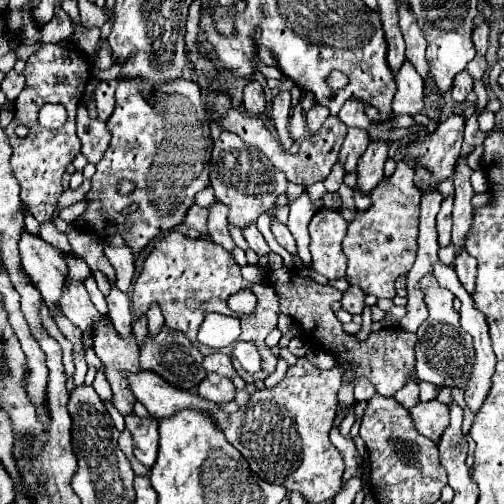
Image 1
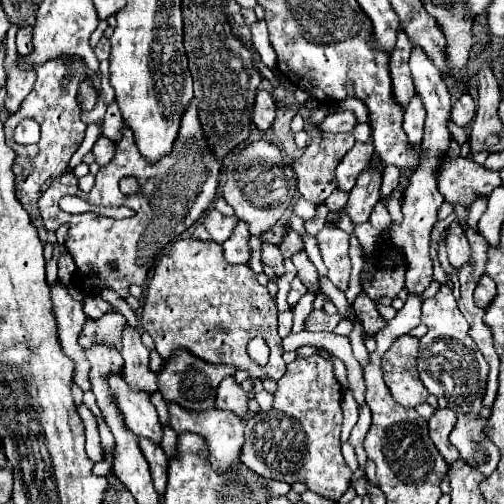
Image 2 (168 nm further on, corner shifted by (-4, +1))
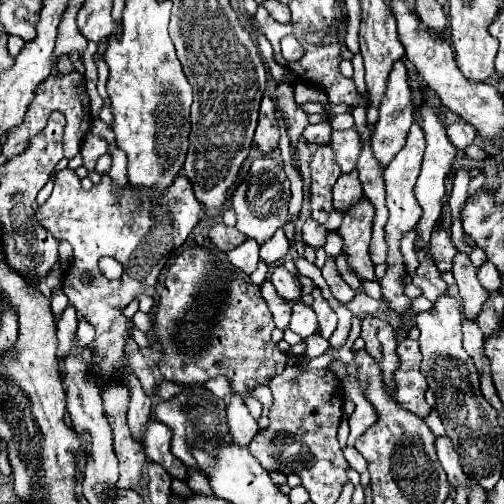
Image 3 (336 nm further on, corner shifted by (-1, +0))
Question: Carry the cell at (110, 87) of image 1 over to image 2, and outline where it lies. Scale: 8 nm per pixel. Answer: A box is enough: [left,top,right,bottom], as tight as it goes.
[102,101,122,143]

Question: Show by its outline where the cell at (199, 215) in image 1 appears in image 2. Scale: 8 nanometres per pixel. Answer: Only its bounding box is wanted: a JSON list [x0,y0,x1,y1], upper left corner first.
[204,209,238,243]

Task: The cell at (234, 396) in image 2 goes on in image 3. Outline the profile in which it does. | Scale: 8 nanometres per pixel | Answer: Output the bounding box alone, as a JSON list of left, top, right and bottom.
[227,396,259,448]

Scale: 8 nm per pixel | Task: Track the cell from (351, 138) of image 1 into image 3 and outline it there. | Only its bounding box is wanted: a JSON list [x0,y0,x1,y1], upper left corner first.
[333,172,363,214]

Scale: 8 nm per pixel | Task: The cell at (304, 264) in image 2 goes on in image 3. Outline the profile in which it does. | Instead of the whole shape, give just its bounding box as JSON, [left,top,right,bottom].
[311,288,337,340]

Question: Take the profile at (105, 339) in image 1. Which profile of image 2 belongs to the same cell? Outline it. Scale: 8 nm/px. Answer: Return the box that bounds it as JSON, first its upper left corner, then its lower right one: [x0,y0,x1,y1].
[106,373,162,443]

